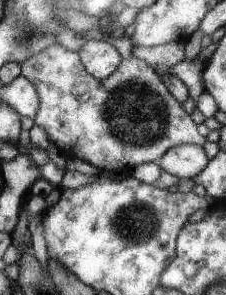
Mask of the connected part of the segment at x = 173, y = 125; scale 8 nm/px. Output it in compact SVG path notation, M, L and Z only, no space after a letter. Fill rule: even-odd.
M50 46L21 64L23 74L30 79L40 95L40 104L34 123L48 133L49 139L67 156L88 161L101 171L118 172L133 169L141 163L156 162L168 149L181 144L205 145L207 138L197 132L197 124L184 109L184 106L172 96L159 75L145 60L133 56L124 59L111 76L102 80L93 77L85 69L76 54L64 47Z

